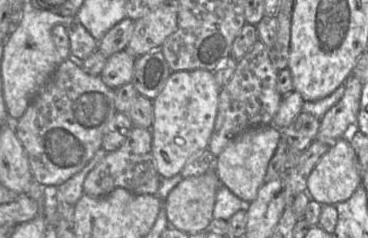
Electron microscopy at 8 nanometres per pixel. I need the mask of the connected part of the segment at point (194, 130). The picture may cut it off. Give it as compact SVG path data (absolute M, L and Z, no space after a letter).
M205 69L172 71L160 94L153 99L152 153L161 178L179 174L188 158L208 148L218 111L219 92L214 73Z

